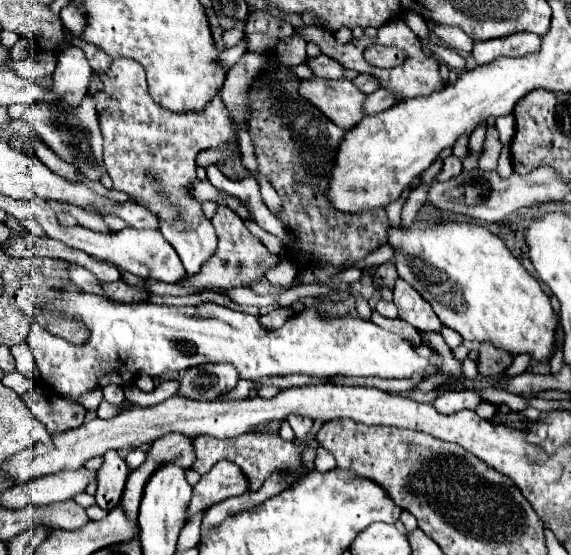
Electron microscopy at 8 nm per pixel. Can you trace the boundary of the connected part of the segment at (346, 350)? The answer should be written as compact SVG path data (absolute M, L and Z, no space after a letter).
M72 280L64 288L50 288L50 298L42 302L42 312L50 316L68 316L90 330L86 344L70 344L52 334L46 326L32 322L30 348L36 358L40 376L58 394L78 402L84 394L116 384L128 386L138 374L156 378L164 372L186 370L204 362L232 362L246 380L268 376L380 376L410 378L432 366L418 356L416 348L376 326L370 320L346 316L322 316L306 308L294 314L278 330L266 330L256 316L230 310L228 306L206 302L200 306L162 306L152 302L104 302L98 294L88 294Z

